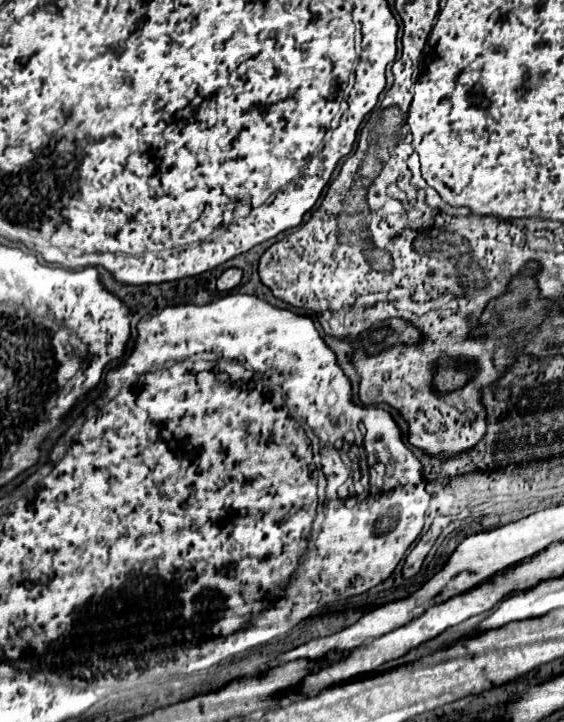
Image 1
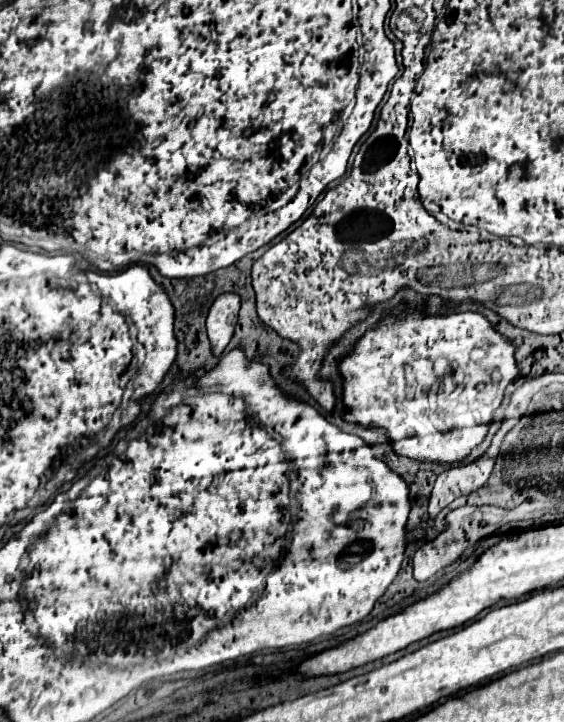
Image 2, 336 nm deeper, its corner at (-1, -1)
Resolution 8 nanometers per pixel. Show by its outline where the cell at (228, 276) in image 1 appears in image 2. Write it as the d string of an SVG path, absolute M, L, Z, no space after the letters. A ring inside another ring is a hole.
M222 293L214 299L206 319L206 329L214 355L220 355L228 345L228 341L232 339L234 325L238 321L238 309L240 309L238 293Z

